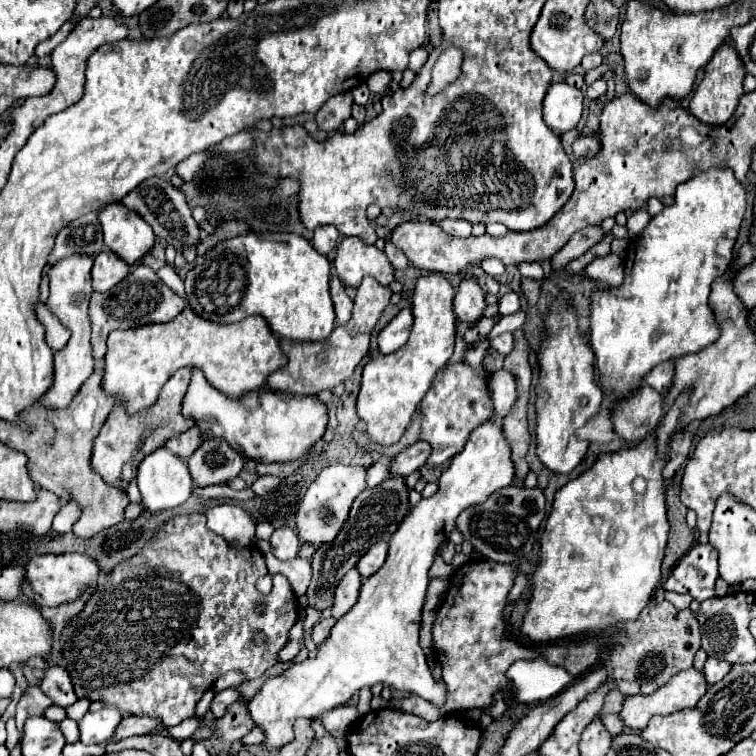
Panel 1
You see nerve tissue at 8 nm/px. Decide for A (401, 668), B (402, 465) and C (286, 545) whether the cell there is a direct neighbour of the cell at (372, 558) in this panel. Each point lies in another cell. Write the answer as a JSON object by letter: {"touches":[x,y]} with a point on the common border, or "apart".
{"A":{"touches":[382,565]},"B":"apart","C":"apart"}

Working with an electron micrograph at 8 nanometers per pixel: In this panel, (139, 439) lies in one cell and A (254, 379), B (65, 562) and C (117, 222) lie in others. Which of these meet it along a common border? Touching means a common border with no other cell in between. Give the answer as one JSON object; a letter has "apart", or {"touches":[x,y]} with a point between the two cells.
{"A":{"touches":[155,400]},"B":"apart","C":"apart"}

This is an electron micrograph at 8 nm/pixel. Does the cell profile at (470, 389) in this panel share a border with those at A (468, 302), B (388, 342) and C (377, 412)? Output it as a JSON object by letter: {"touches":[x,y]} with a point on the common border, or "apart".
{"A":"apart","B":"apart","C":{"touches":[431,384]}}

